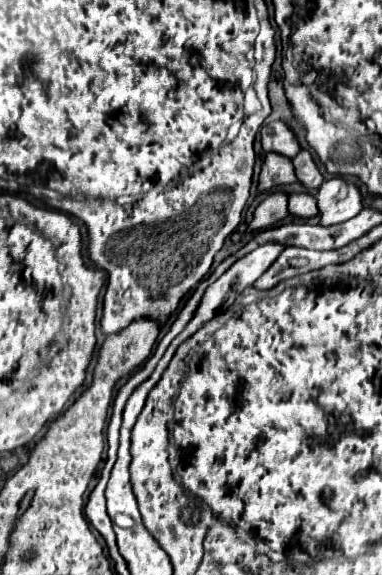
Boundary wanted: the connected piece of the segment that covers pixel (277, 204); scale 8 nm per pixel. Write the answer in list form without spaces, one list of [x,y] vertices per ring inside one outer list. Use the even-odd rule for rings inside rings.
[[[273,192],[269,194],[255,210],[253,222],[249,224],[249,230],[265,230],[277,224],[279,220],[287,218],[287,200],[289,196],[285,192]]]

